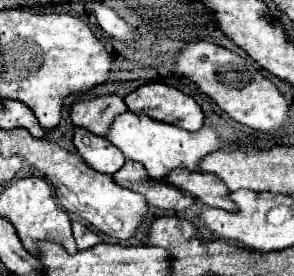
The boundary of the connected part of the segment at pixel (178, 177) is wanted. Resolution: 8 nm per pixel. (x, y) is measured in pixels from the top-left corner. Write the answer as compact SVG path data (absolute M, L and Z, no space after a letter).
M174 170L166 178L168 184L192 192L200 202L212 206L212 208L222 208L222 210L236 210L236 204L228 198L230 190L216 178L214 174L208 172L188 172L188 170Z

